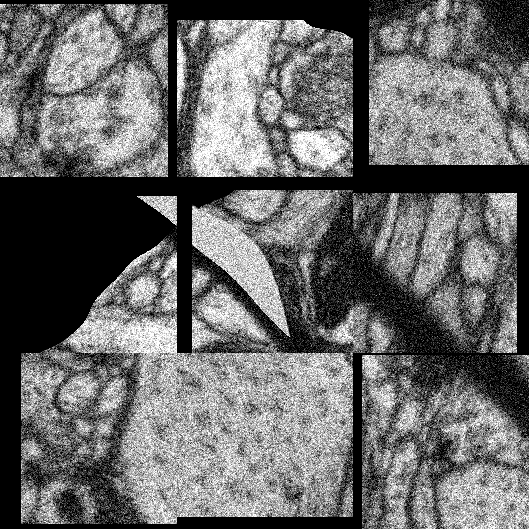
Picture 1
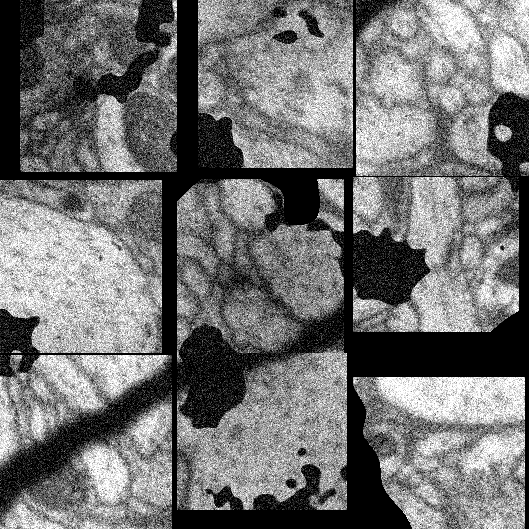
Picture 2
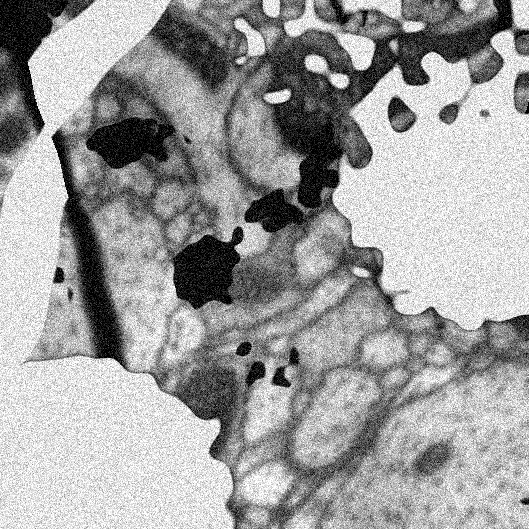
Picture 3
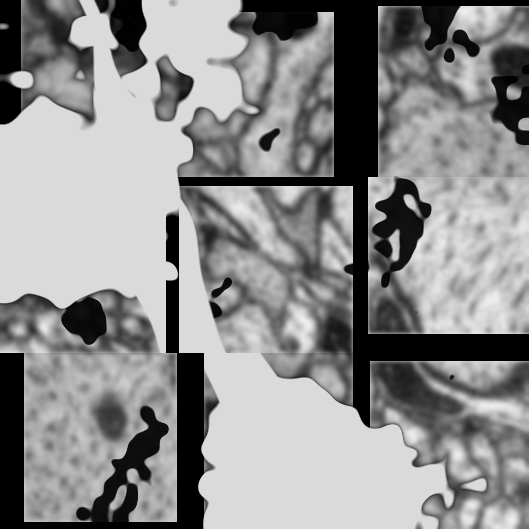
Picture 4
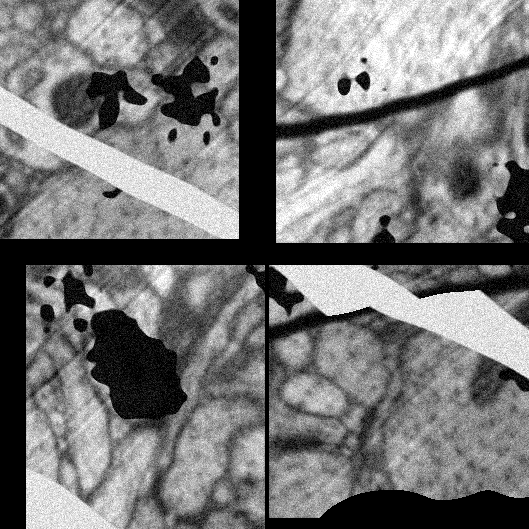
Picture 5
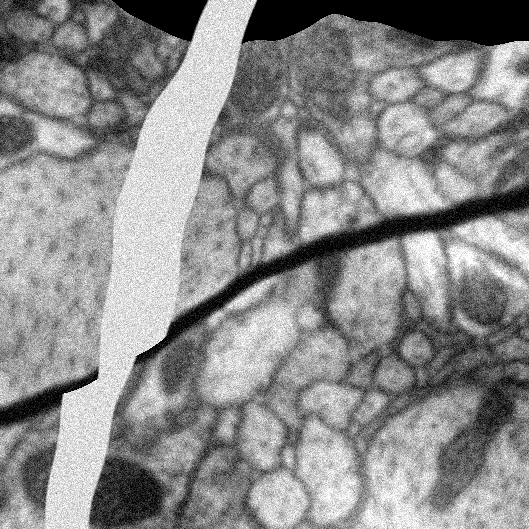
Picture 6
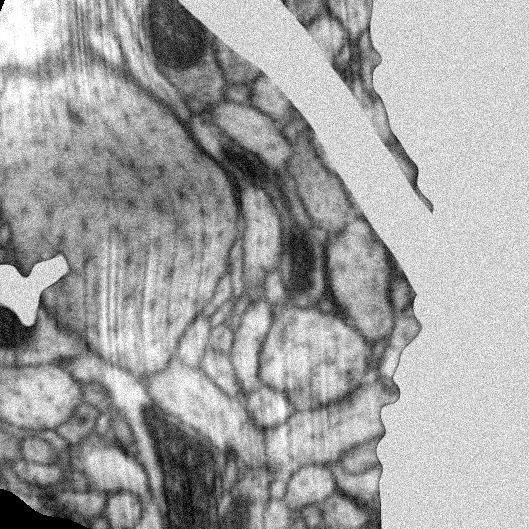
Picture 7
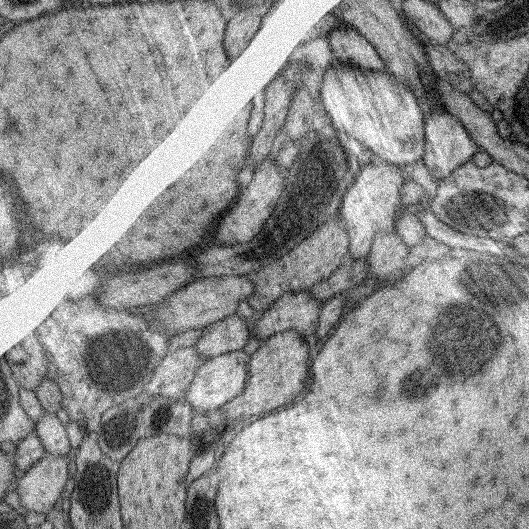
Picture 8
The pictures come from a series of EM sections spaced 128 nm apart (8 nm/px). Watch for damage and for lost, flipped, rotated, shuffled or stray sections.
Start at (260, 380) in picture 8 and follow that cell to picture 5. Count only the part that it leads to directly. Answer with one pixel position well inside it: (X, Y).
(351, 364)

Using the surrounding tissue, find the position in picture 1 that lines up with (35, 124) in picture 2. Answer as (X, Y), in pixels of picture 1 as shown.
(453, 10)

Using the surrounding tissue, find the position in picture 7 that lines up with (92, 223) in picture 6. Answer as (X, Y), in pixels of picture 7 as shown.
(144, 255)

